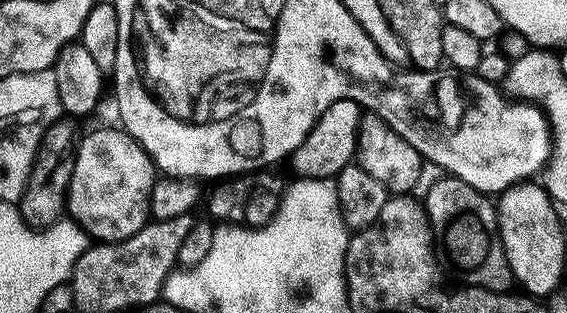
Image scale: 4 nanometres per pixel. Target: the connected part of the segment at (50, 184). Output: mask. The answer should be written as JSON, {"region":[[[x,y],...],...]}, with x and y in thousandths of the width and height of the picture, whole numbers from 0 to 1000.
{"region":[[[122,377],[97,387],[79,419],[72,444],[72,476],[58,508],[58,540],[44,585],[44,604],[34,642],[34,674],[44,712],[60,735],[86,728],[99,703],[109,700],[116,674],[122,585],[136,502],[127,393],[131,396],[131,387]]]}

